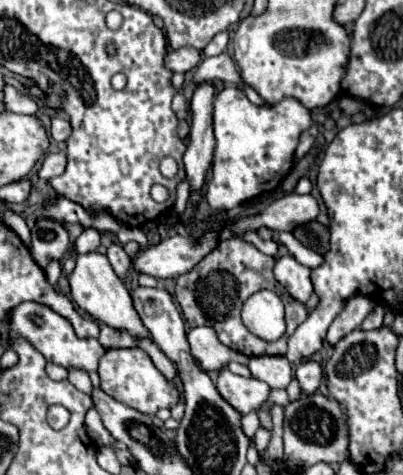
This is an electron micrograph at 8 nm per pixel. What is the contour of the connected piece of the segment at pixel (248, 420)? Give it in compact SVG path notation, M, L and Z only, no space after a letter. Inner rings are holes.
M254 410L242 416L241 423L244 429L244 433L246 433L248 437L252 438L260 427L260 421L258 419L257 411Z

